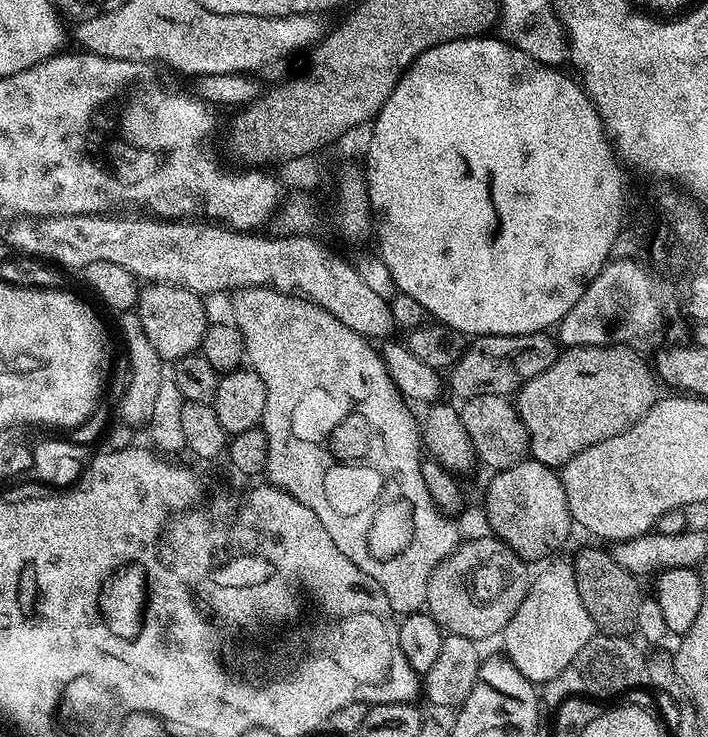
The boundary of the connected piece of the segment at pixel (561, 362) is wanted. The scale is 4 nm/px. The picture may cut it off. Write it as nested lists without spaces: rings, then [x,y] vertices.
[[[623,344],[564,348],[550,370],[520,387],[514,403],[528,431],[531,459],[559,469],[582,450],[637,424],[656,405],[657,377],[634,349]]]

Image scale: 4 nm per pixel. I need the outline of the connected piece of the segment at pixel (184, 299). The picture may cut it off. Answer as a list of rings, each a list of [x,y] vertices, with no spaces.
[[[145,283],[141,287],[134,312],[140,315],[138,326],[146,334],[150,346],[158,350],[161,360],[175,362],[199,353],[200,343],[210,323],[208,312],[200,300],[203,299],[197,293],[173,284]]]

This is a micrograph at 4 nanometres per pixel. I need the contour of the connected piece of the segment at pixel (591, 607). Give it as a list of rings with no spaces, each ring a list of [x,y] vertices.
[[[596,547],[600,548],[582,549],[572,564],[572,569],[576,575],[578,594],[590,614],[593,625],[601,633],[610,636],[623,636],[631,633],[636,626],[642,599],[641,581],[632,576],[630,570],[618,566],[607,547]]]

